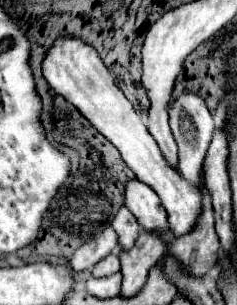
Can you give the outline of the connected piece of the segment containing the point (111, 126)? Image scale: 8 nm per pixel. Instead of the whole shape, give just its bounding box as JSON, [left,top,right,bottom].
[43,38,203,238]

